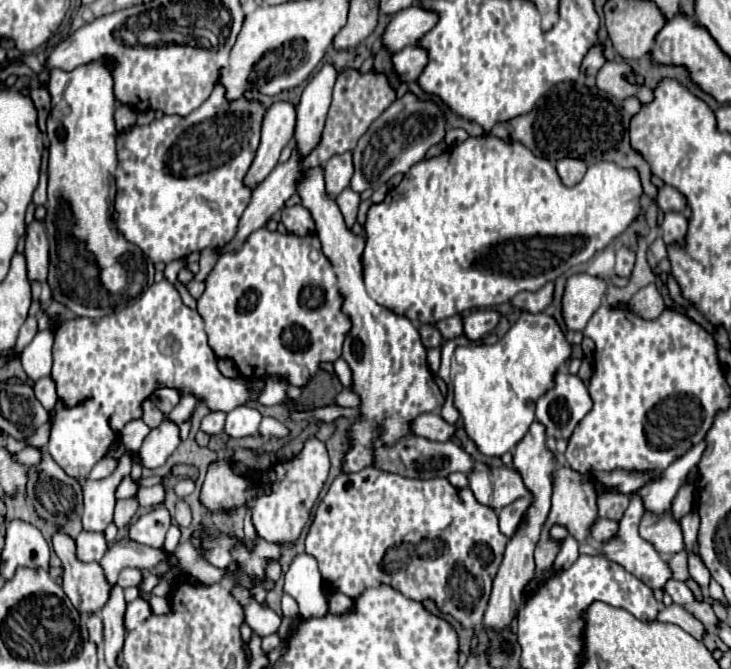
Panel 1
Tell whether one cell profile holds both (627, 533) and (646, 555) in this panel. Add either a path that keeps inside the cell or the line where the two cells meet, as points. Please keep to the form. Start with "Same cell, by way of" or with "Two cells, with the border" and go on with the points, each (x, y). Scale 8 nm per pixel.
Same cell, by way of (641, 560)

